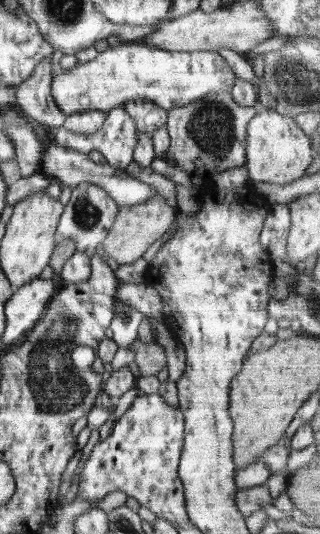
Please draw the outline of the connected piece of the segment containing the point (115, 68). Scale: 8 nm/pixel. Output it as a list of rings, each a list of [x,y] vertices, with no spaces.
[[[123,43],[101,51],[93,59],[73,69],[53,72],[51,94],[61,115],[87,110],[108,112],[124,107],[129,100],[154,103],[163,109],[180,108],[209,93],[230,92],[237,75],[221,52],[165,51],[143,43]]]

